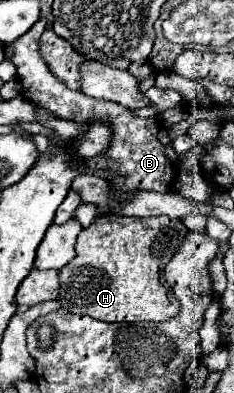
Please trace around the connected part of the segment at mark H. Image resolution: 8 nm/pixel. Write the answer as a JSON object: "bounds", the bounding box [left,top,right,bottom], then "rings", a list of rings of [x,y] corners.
{"bounds":[58,215,188,321],"rings":[[[102,215],[90,227],[82,229],[76,241],[76,257],[64,265],[60,275],[60,293],[58,303],[62,309],[78,315],[90,315],[98,321],[166,321],[178,313],[178,299],[170,291],[168,283],[162,279],[162,271],[166,263],[174,257],[188,235],[184,221],[162,217],[118,217],[118,215]]]}

